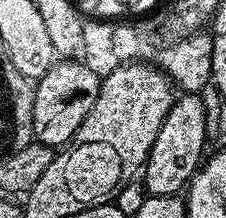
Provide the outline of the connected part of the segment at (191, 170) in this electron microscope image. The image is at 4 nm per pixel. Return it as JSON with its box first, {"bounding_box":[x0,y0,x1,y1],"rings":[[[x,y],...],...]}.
{"bounding_box":[141,91,207,196],"rings":[[[191,91],[176,96],[161,131],[157,131],[157,139],[153,139],[147,163],[141,170],[141,184],[150,196],[182,194],[201,168],[203,148],[207,145],[207,109],[199,97],[202,96]]]}

